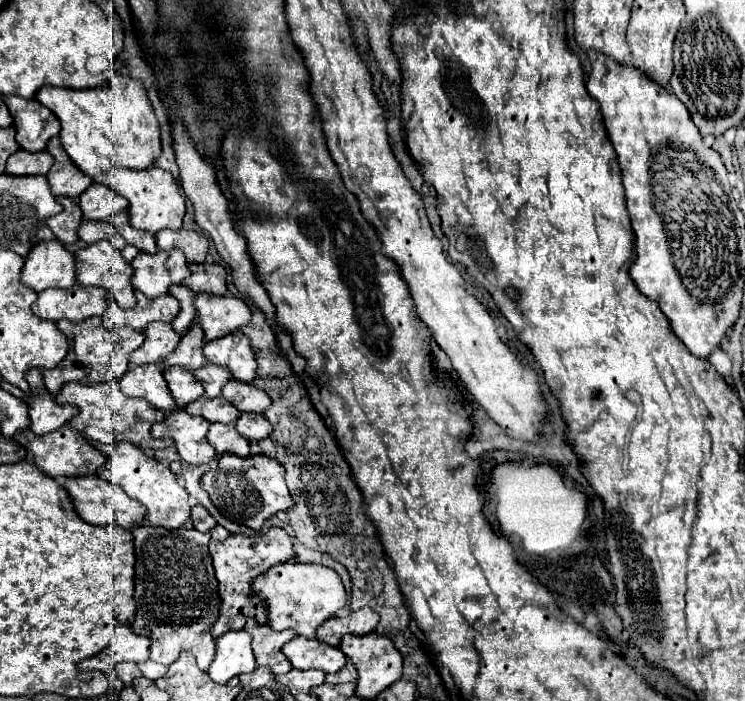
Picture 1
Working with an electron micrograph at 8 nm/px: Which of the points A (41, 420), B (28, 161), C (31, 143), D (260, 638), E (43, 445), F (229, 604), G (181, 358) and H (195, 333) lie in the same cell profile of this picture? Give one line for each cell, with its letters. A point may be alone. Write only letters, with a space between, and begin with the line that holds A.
A
B
C
D
E
F
G H

